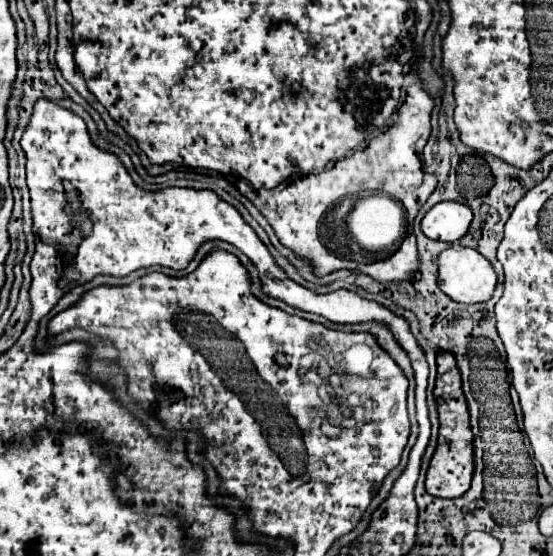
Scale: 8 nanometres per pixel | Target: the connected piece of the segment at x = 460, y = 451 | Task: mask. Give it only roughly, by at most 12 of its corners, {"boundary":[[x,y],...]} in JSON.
{"boundary":[[436,356],[440,436],[426,492],[458,498],[474,468],[456,358]]}

